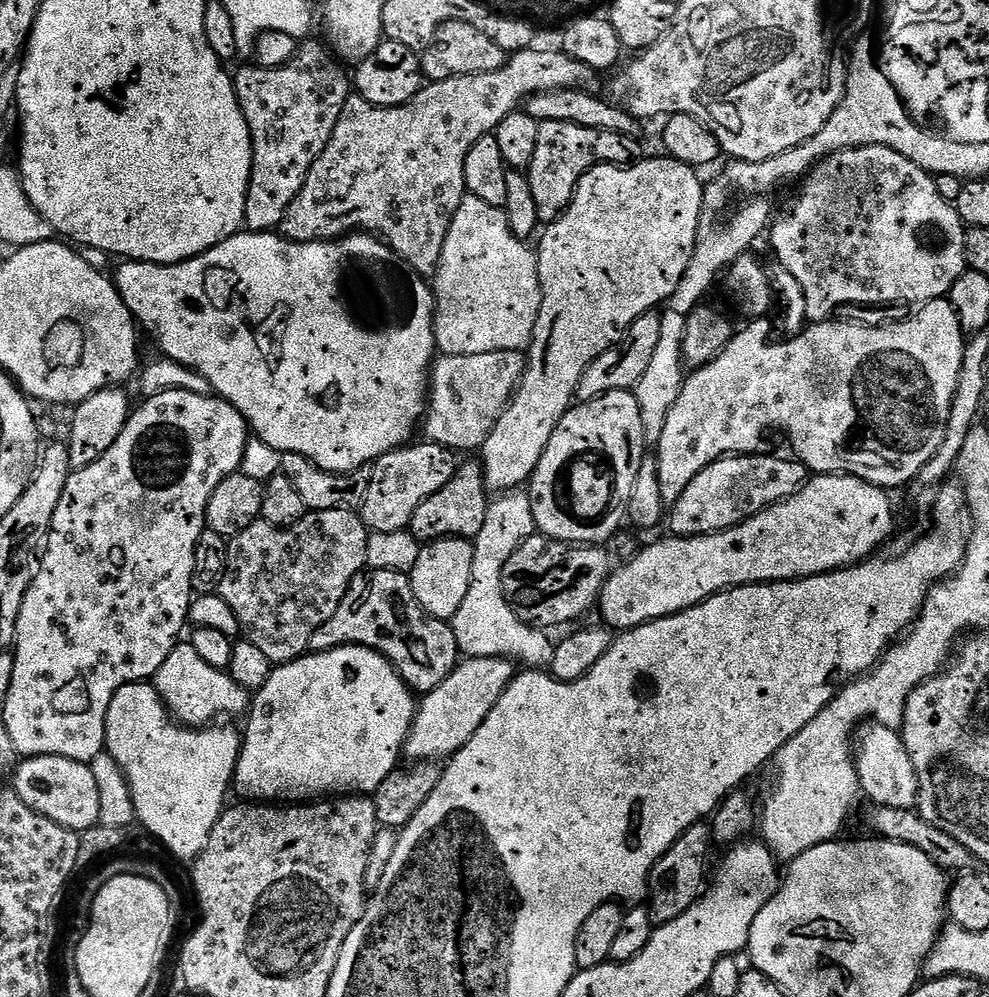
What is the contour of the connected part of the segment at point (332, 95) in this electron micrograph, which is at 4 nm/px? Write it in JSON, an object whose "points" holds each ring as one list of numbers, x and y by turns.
{"points":[[324,42,301,43,286,66,251,67,234,76,236,97,252,139,252,173,246,194,244,228,250,232,271,232,279,229,286,210,290,210,290,202,298,198,306,174,310,174,310,166,326,150,334,126,338,126,342,106,353,95,354,84]]}

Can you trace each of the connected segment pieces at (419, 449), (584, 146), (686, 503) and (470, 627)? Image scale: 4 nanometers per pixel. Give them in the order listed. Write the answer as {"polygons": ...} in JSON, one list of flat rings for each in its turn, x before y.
{"polygons":[[[431,442,416,443,382,454,371,465,370,486,366,486,366,498,358,509,358,515,369,533,389,534,390,531,407,529,414,518,414,510,418,510,430,494,438,494,438,490,454,478,458,456,453,449]],[[540,121,538,146,526,169,526,175,530,190,534,193,534,203,538,206,541,225,552,224,568,209,578,182,596,164,624,166,633,158,639,157,641,153,639,154,640,148,636,142,635,139,614,134,610,130,590,130,590,126,578,126,570,122]],[[723,456,718,462,706,466,682,490,682,498,670,508,671,535,709,536,715,532,725,532,727,528,746,522,754,514,766,510,779,500,789,500,809,479,805,464,795,458,783,460,780,456]],[[515,490,497,495,488,505,486,522,474,541,474,574,470,574,470,591,451,620,454,638,461,653,469,656,502,656,511,658,532,670,551,665,556,644,548,641,541,629,522,622,504,597,502,570,510,554,523,540,536,532,534,510,530,510,527,491]]]}

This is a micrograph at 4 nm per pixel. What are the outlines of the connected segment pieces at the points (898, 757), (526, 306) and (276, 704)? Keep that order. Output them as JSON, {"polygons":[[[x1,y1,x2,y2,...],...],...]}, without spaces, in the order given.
{"polygons":[[[875,722,859,725,858,736,854,744,856,761,856,779,860,781,860,790,865,797,869,796,873,805,881,808,916,808,916,797,919,795,919,776,910,754,906,754,901,733,894,728,887,728]],[[465,195,462,206,458,206,458,214,454,214,454,222,446,234,446,242,442,246,442,258,434,277,436,283,436,296,434,295,434,327,436,329,436,346,443,355,465,356,466,354,490,354,494,350,514,350,515,352,527,349,532,342,534,334,534,322,538,322,538,310,542,306,542,290,538,278,538,266,536,265,536,252,528,249,525,241,518,239,510,230,508,213,503,208,495,208,482,198,474,198]],[[347,644,329,652,312,652,292,660,288,664,273,667,270,678,255,693,250,700,250,711,247,713,248,725,242,728,242,743,240,757,236,763,234,777,235,791,240,791,248,802,308,802,313,798,339,798,353,794,375,793,390,773,397,771,399,760,402,760,402,749,408,741,412,723,418,707,417,697,408,683,396,672,396,667,380,652,361,644]]]}

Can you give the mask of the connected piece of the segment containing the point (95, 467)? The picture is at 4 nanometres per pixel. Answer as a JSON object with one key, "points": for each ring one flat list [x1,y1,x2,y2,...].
{"points":[[170,389,157,396,147,397,143,403,145,404,140,409,137,407,131,413,125,428,118,435,118,440,96,462,91,462,85,468,75,469,66,482,66,490,58,501,58,510,54,510,54,522,44,556,40,560,40,569,34,582,30,582,30,590,26,590,22,598,14,645,14,678,10,678,10,692,6,694,6,702,2,706,2,723,6,726,6,734,10,734,10,742,14,742,17,757,57,756,83,764,95,760,106,748,106,714,110,710,114,694,124,684,135,684,141,678,155,677,158,666,162,666,162,662,166,662,166,658,170,658,170,654,176,649,184,624,186,628,189,623,188,607,194,599,194,554,198,538,206,530,206,506,218,482,241,471,250,429,242,413,233,404,221,400,215,394,203,396,190,390]]}

